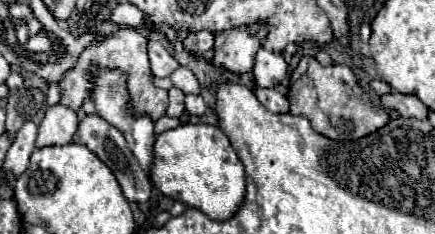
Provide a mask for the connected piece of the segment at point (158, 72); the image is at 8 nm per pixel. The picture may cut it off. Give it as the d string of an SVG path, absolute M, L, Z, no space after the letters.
M148 40L148 56L152 64L152 74L156 78L170 76L180 66L172 56L172 52L166 48L166 44L160 40Z

